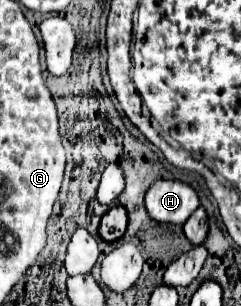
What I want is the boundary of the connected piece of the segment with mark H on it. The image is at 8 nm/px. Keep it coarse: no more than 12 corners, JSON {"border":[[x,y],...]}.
{"border":[[156,180],[146,210],[158,222],[184,224],[198,206],[182,180]]}

